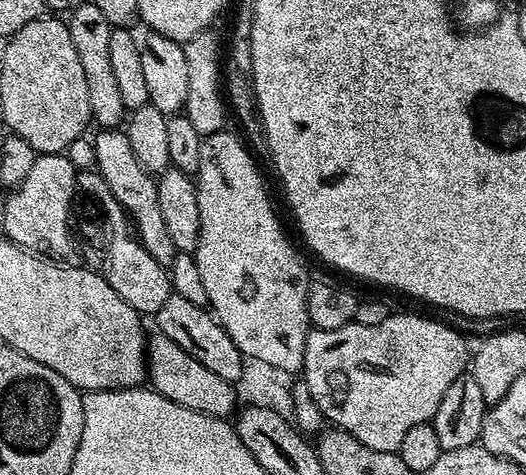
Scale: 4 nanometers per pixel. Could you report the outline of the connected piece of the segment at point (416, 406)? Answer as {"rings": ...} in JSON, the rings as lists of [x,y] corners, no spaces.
{"rings":[[[395,311],[392,312],[389,319],[384,319],[381,323],[373,323],[373,327],[352,323],[336,329],[308,328],[301,377],[306,384],[307,390],[311,392],[311,397],[317,403],[317,407],[322,411],[324,418],[334,428],[344,429],[349,435],[353,435],[353,439],[365,443],[365,447],[373,447],[373,451],[398,453],[401,447],[401,439],[405,439],[406,433],[411,428],[426,425],[434,418],[435,412],[441,407],[441,399],[445,399],[445,391],[449,391],[449,387],[453,387],[453,383],[458,377],[464,376],[468,365],[469,345],[467,349],[466,339],[457,330],[450,329],[449,326],[442,325],[441,322],[434,321],[431,317],[418,317],[415,313],[399,313],[399,311]]]}

